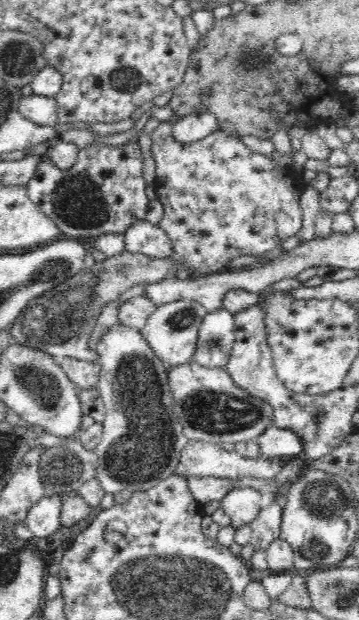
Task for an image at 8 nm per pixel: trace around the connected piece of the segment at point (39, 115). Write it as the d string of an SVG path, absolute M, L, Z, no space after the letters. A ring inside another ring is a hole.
M32 94L22 96L19 102L20 115L40 126L54 127L59 123L58 106L55 97Z

